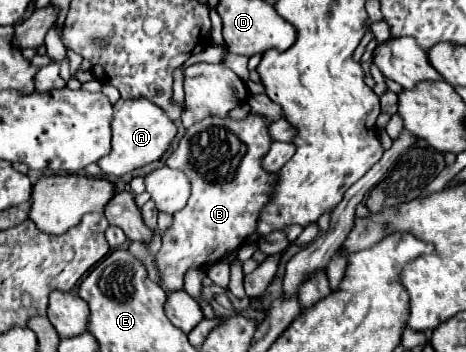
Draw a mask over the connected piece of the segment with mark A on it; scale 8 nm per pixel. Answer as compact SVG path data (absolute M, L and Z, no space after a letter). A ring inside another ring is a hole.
M119 99L113 105L111 129L113 129L111 153L97 161L99 169L105 175L125 175L125 173L131 173L133 169L139 169L147 163L157 161L169 149L177 133L175 123L147 99L133 99L133 101Z

